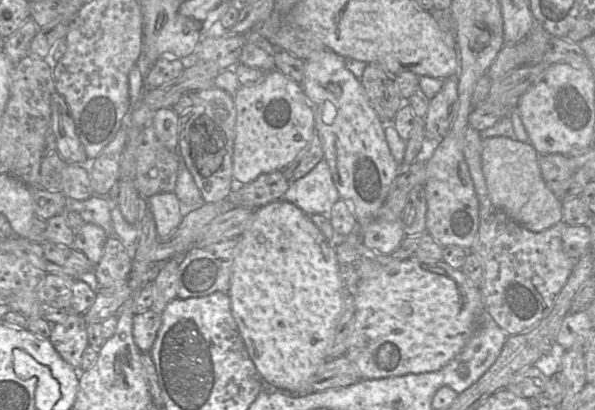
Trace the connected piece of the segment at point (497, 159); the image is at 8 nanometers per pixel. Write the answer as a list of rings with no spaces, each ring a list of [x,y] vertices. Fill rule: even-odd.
[[[504,136],[482,139],[482,171],[491,203],[532,232],[544,231],[562,221],[561,199],[546,187],[538,157],[539,154],[530,143]]]

